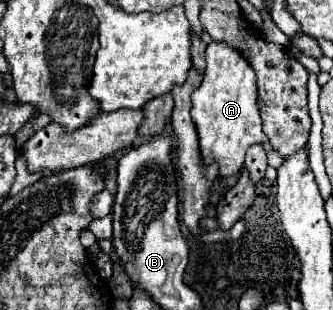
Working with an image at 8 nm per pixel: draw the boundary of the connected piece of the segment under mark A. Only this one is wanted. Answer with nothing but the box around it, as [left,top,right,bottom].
[191,41,269,177]

